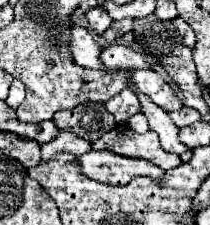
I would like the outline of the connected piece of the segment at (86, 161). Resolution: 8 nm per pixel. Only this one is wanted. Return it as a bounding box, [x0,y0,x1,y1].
[76,150,164,186]

